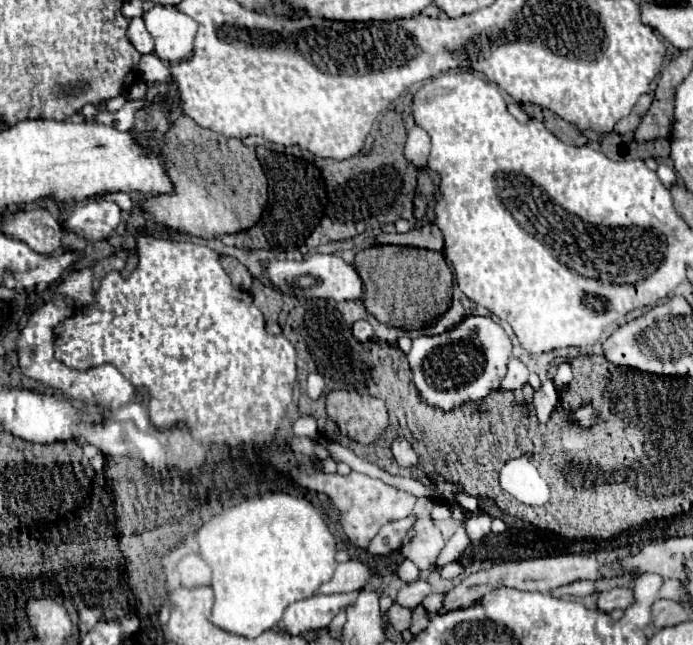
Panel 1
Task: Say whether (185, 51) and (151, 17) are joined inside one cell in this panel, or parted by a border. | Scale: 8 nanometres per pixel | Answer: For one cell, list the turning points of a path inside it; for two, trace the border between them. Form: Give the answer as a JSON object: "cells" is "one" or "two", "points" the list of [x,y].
{"cells":"one","points":[[169,30]]}

